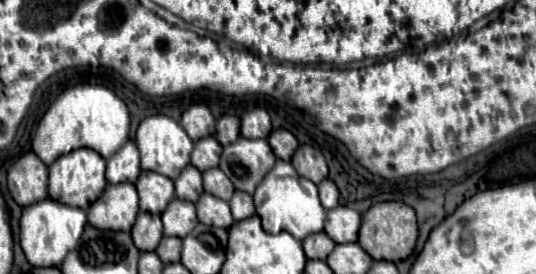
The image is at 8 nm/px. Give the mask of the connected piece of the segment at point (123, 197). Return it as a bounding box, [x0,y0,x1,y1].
[88,182,138,232]

